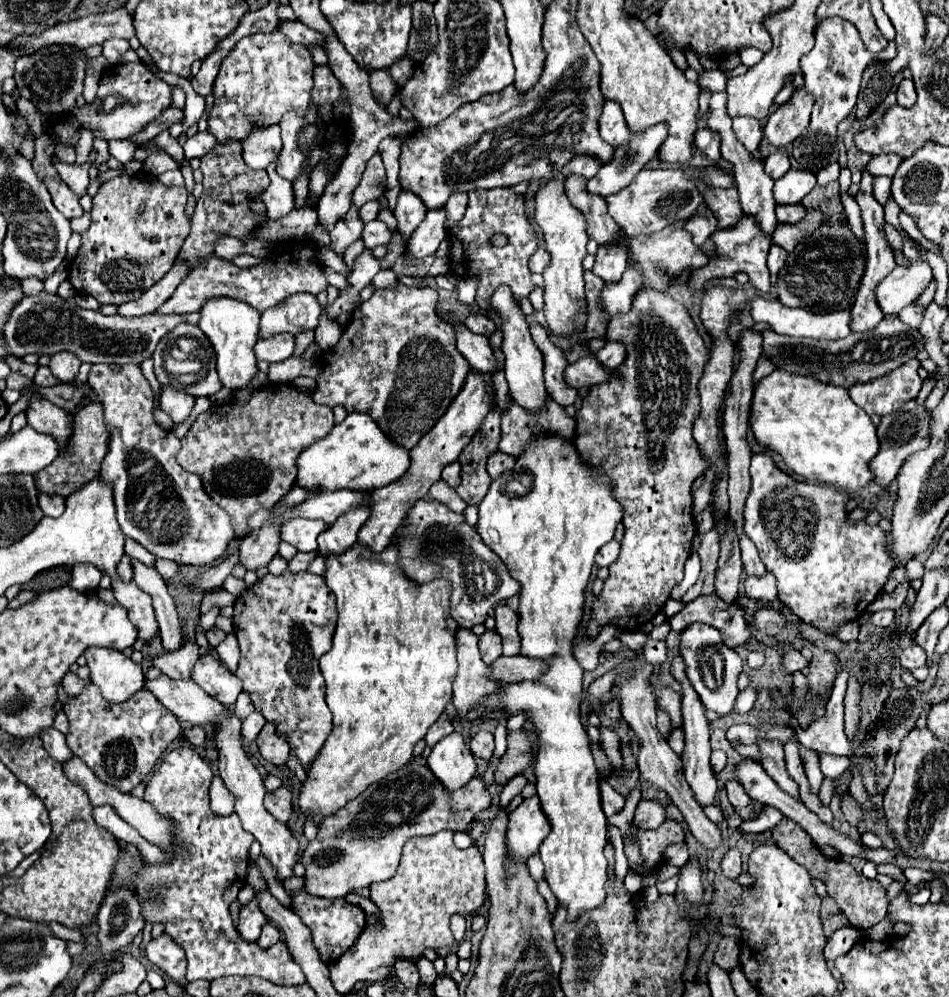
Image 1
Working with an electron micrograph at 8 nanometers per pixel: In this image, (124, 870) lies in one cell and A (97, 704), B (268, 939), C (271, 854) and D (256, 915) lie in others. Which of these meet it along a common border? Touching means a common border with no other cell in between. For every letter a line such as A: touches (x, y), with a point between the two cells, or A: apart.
A: touches (164, 753)
B: touches (267, 948)
C: touches (243, 827)
D: touches (243, 937)

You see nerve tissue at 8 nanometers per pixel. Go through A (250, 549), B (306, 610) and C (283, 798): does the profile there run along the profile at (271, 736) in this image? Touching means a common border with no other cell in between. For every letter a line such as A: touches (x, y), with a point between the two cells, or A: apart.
A: apart
B: touches (281, 735)
C: apart

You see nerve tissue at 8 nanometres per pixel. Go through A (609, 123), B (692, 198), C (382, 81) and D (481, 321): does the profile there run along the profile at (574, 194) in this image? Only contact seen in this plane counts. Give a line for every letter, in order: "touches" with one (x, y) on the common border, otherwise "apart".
A: apart
B: touches (614, 220)
C: apart
D: apart

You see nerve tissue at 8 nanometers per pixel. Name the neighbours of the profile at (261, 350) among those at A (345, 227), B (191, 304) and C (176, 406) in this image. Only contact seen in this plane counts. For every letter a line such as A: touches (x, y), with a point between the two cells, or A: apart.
A: apart
B: apart
C: apart

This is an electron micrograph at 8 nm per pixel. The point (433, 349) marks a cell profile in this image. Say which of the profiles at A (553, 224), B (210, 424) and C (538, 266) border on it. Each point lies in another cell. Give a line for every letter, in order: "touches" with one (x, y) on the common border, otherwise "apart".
A: apart
B: touches (319, 403)
C: apart

